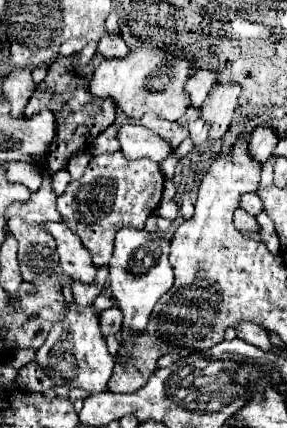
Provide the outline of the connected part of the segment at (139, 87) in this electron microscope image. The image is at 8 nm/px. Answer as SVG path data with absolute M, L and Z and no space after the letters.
M139 44L129 50L123 58L105 58L91 82L89 92L97 98L113 98L117 108L131 120L141 120L147 112L157 112L167 120L179 120L187 106L191 104L189 94L185 90L185 82L195 74L195 56L189 48L179 52L163 50L163 48L149 48Z

